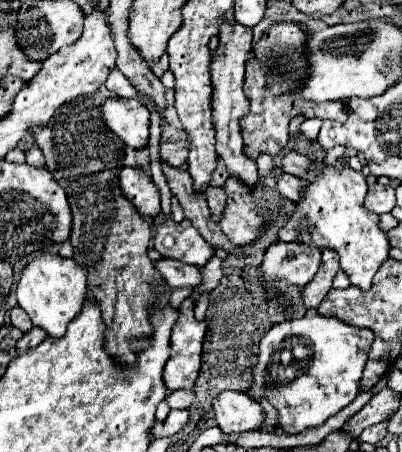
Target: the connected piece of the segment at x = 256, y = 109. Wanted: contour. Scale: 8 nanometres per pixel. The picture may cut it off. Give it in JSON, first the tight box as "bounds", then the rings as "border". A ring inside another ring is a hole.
{"bounds":[241,22,349,160],"border":[[[281,22],[267,28],[261,36],[261,40],[255,44],[249,60],[247,60],[247,72],[245,72],[245,84],[243,92],[249,98],[249,114],[245,114],[241,122],[241,134],[245,142],[245,156],[251,160],[257,160],[261,154],[277,156],[285,150],[289,142],[289,122],[295,116],[303,118],[321,118],[321,120],[337,120],[345,122],[349,116],[349,106],[345,102],[311,102],[305,98],[297,98],[293,94],[295,80],[305,80],[309,74],[309,60],[305,52],[305,44],[309,40],[309,34],[293,22]],[[281,80],[289,82],[289,90],[279,96]]]}

